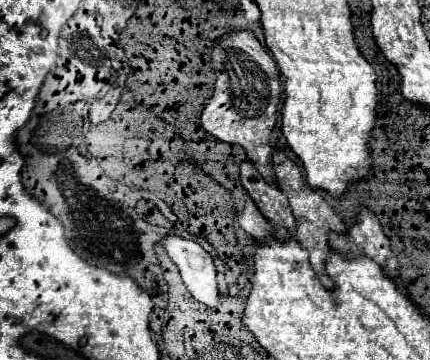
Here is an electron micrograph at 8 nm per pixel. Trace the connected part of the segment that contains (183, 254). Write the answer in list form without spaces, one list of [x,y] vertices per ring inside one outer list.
[[[166,236],[162,240],[170,260],[178,266],[184,284],[188,286],[190,294],[210,306],[218,308],[218,282],[216,282],[216,268],[210,254],[194,240],[184,240],[178,236]]]

